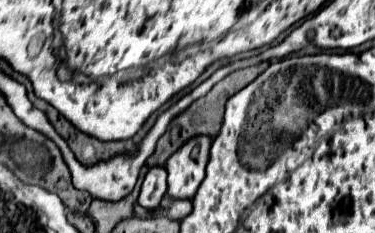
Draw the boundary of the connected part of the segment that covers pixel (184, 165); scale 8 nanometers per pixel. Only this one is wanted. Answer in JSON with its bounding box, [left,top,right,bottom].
[165,136,211,198]

